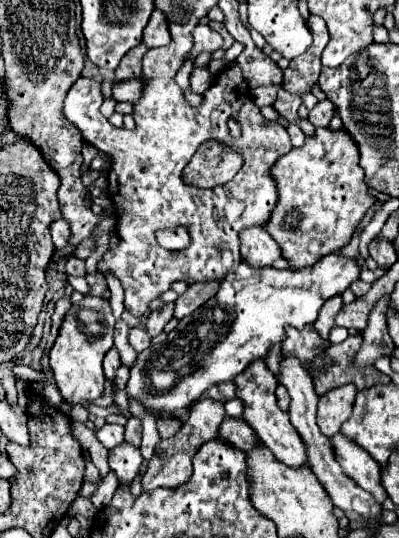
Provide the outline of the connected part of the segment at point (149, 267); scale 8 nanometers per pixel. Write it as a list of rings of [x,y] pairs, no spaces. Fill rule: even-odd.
[[[236,63],[216,77],[214,85],[202,95],[204,103],[200,107],[190,107],[184,101],[174,79],[142,79],[148,89],[144,89],[144,97],[134,105],[134,131],[114,127],[100,113],[104,99],[102,81],[80,77],[64,99],[64,115],[68,121],[78,125],[84,141],[112,159],[108,193],[110,199],[122,207],[116,227],[120,243],[106,251],[98,263],[98,271],[112,271],[122,281],[126,291],[124,305],[134,317],[142,317],[148,311],[148,303],[168,291],[174,281],[184,281],[188,285],[222,281],[226,273],[240,265],[240,231],[248,227],[266,227],[270,221],[278,201],[276,179],[270,169],[280,155],[292,149],[288,129],[278,125],[278,121],[264,119],[260,107],[248,99],[250,89]],[[236,111],[242,123],[242,137],[232,141],[226,121],[230,115],[236,115]],[[206,141],[218,141],[222,147],[238,151],[244,157],[244,165],[236,177],[214,189],[198,189],[182,181],[184,167]],[[172,227],[188,229],[192,237],[190,247],[168,251],[158,245],[156,231]]]

